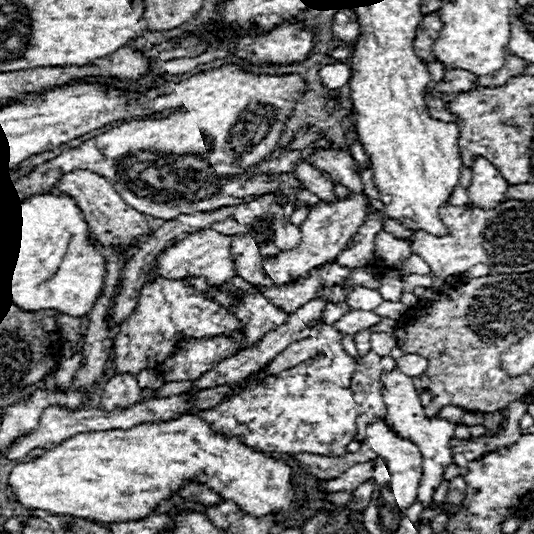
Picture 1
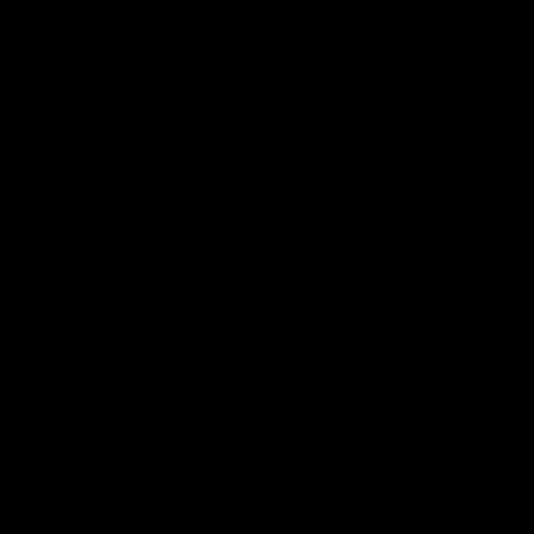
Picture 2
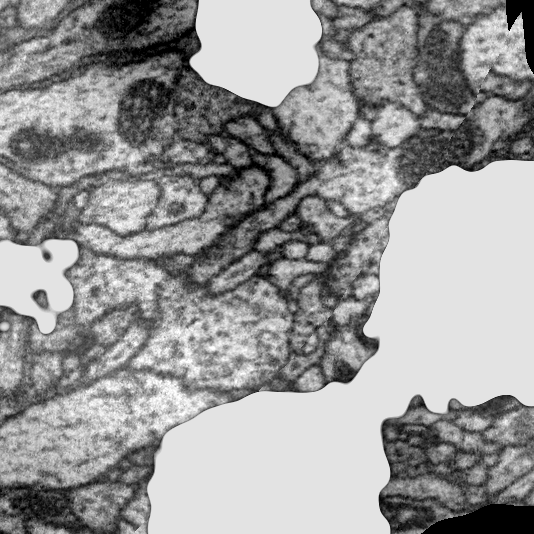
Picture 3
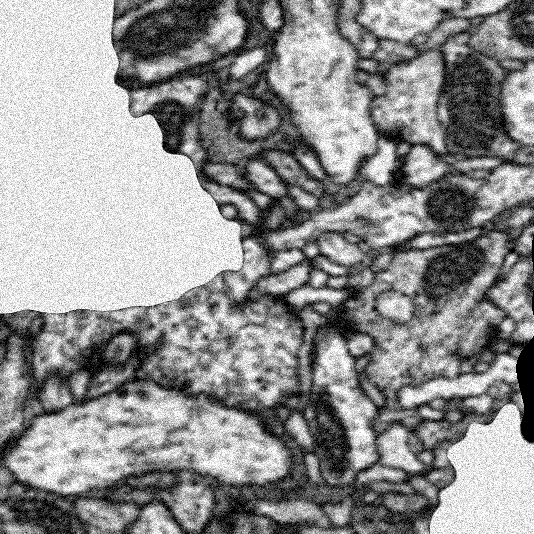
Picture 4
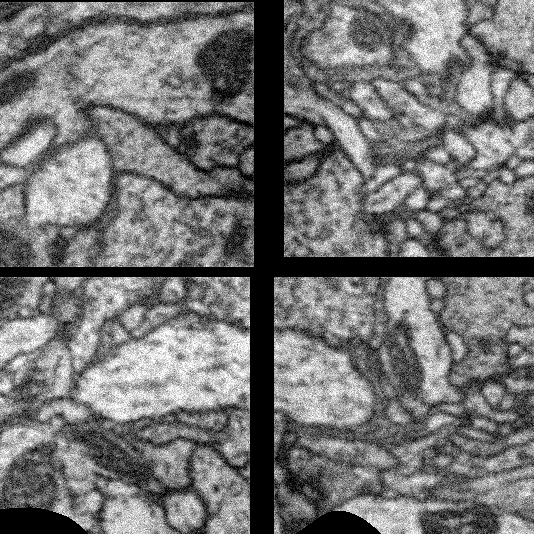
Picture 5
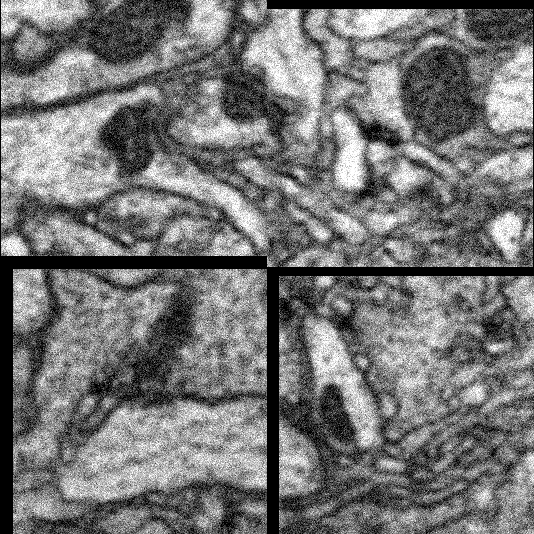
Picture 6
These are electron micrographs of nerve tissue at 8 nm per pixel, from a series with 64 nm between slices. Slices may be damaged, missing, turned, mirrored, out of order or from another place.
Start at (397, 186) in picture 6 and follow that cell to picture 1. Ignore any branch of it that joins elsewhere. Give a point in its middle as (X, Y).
(489, 188)

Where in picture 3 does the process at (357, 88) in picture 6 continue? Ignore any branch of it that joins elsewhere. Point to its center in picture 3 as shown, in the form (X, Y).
(332, 49)

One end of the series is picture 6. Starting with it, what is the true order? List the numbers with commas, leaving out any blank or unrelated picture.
6, 5, 4, 3, 1

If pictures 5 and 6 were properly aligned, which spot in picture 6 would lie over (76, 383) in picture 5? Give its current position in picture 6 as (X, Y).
(40, 477)

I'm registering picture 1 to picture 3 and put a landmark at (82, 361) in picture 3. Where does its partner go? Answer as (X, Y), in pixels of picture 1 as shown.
(155, 398)

